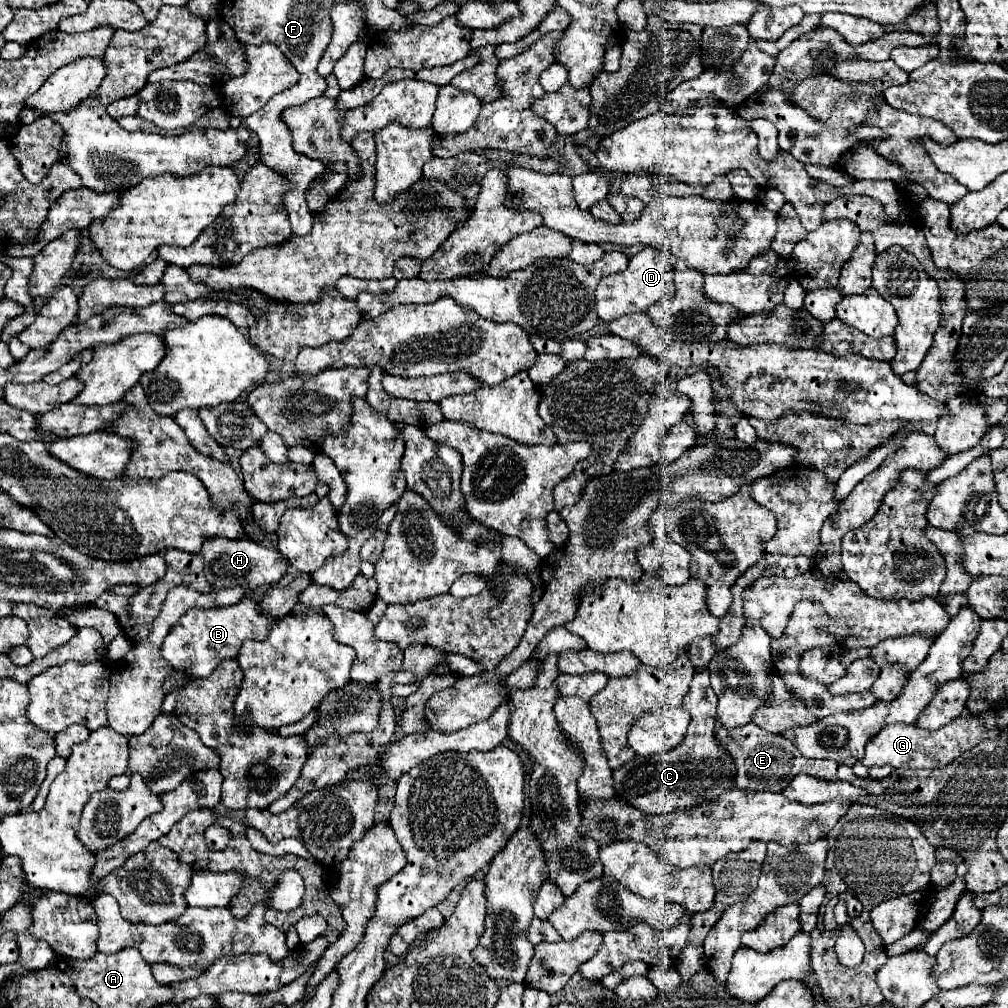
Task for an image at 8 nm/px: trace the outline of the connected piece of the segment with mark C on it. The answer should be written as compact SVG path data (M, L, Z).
M707 669L697 671L687 697L683 699L683 709L691 713L691 723L685 741L679 747L671 749L667 755L647 759L635 757L621 769L613 771L617 793L627 793L627 803L639 809L641 813L665 815L675 809L695 807L699 805L699 801L719 797L725 789L731 789L735 785L735 765L733 757L727 755L727 751L715 743L715 707L717 697L709 685L709 673Z

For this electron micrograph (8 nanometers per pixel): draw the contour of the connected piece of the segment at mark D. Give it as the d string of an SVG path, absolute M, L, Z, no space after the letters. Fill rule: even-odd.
M645 247L643 251L639 251L637 255L631 257L629 267L625 271L607 275L607 277L603 277L603 281L599 281L599 287L595 293L595 297L597 297L595 311L597 311L599 319L615 321L627 313L643 313L653 301L673 297L673 295L675 295L675 285L673 285L671 263L655 247Z

